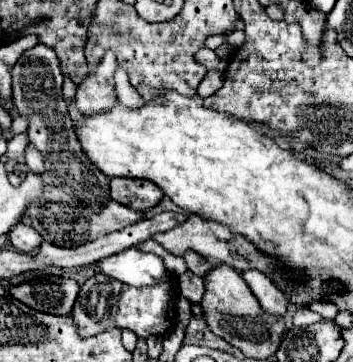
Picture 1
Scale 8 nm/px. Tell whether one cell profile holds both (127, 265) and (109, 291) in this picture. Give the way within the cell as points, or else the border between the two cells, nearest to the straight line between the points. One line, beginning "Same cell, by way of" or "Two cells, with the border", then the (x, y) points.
Two cells, with the border (100, 273), (110, 276), (111, 280), (124, 282), (134, 287), (151, 287), (159, 283), (160, 279), (169, 280)

